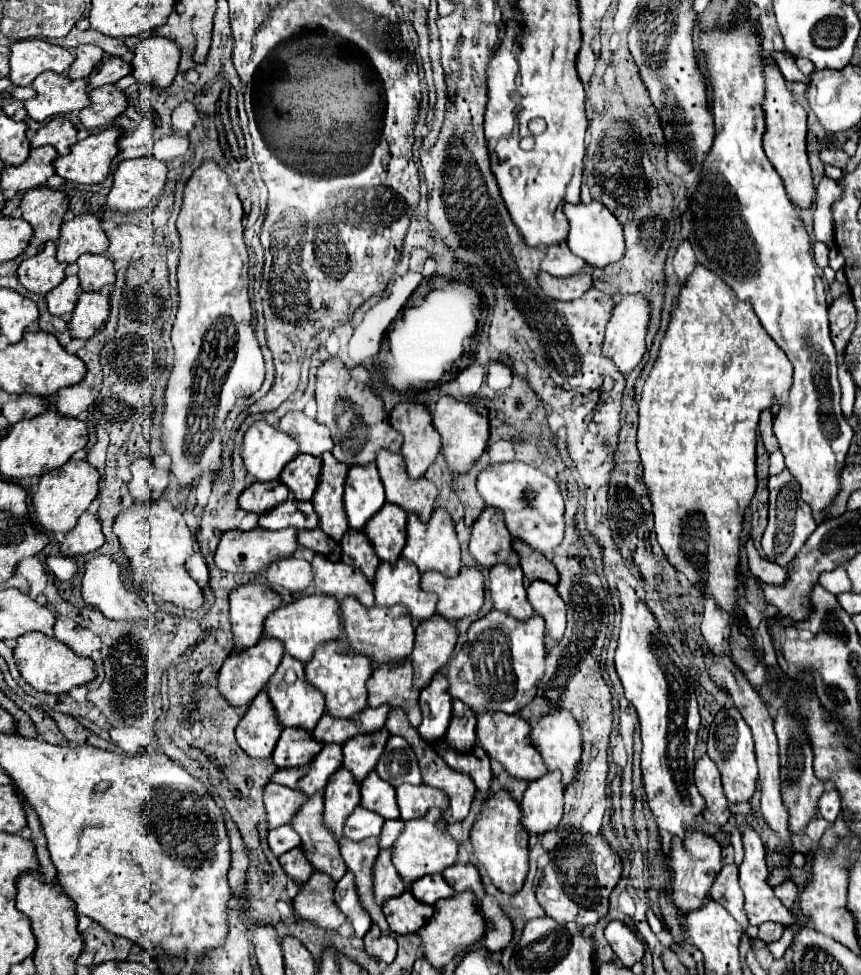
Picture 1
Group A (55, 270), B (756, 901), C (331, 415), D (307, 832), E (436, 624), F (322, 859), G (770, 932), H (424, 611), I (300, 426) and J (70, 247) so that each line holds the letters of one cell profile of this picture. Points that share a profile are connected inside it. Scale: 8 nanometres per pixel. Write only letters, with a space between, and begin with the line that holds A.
A
B
C
D F
E
G
H
I
J

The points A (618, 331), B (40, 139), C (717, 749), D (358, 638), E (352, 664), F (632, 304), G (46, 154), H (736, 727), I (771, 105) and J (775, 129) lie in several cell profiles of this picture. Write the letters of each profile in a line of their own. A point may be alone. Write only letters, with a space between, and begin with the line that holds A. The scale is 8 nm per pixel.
A F
B
C H
D
E
G
I J

